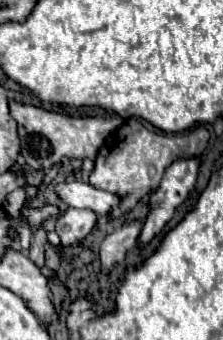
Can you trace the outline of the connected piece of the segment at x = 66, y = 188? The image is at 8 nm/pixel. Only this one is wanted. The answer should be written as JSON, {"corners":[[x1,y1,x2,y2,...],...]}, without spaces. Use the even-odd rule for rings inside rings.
{"corners":[[63,181,55,185,53,191,67,207,91,209,97,215,105,215,107,211,117,207,117,195,105,193,101,189,93,189,89,183,83,181]]}

